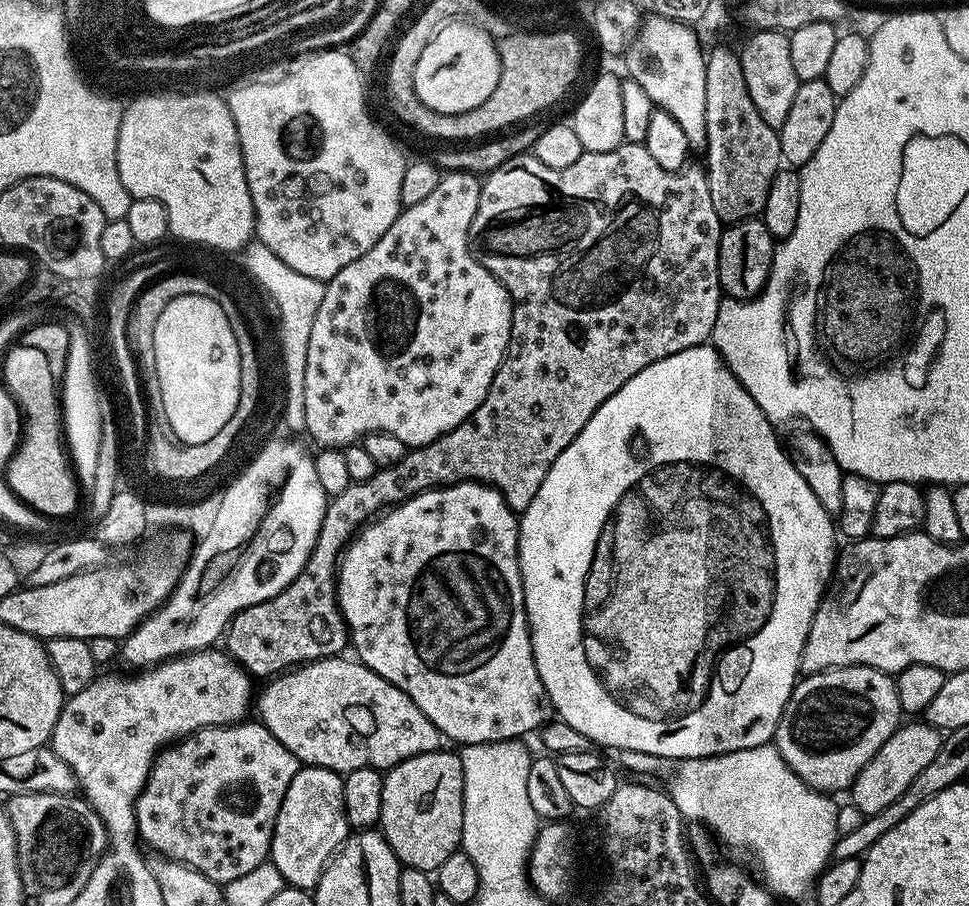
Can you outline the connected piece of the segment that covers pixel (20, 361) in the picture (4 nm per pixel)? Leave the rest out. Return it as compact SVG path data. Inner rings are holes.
M8 348L8 384L12 384L12 392L20 396L20 409L28 412L28 436L24 436L24 448L20 448L20 456L12 460L12 484L16 489L28 496L32 504L40 504L44 512L65 512L71 517L76 508L76 492L78 493L78 477L72 467L70 453L66 447L66 437L62 431L62 417L56 413L56 407L62 400L52 400L52 376L48 376L48 364L44 364L44 356L32 348Z

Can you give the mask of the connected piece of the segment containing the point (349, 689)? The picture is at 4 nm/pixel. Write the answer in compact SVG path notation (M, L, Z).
M343 655L328 656L324 660L305 662L295 670L285 670L269 679L264 693L254 700L255 711L260 711L259 719L294 754L301 765L316 764L326 770L347 774L363 768L387 770L406 758L418 754L439 752L442 737L439 730L414 706L414 702L405 692L398 690L386 678L374 674L355 658L344 660Z

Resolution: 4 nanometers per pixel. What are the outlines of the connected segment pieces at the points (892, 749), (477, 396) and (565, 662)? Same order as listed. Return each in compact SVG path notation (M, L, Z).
M927 722L919 723L901 723L896 732L890 734L886 742L882 742L882 750L878 750L878 754L874 754L874 758L870 758L866 766L862 766L858 778L851 786L850 802L864 817L878 814L878 810L890 806L890 802L894 802L902 794L902 790L906 790L906 786L910 786L910 782L914 782L914 778L922 774L922 770L934 759L934 754L938 754L941 729L933 728Z
M444 172L435 190L430 190L422 202L414 202L414 206L404 208L399 218L346 270L338 270L334 279L324 286L322 306L318 306L318 314L314 314L314 327L310 329L310 346L306 346L306 374L304 375L304 428L320 443L321 449L338 448L363 441L370 432L385 432L394 434L394 438L402 438L409 448L420 448L423 444L434 442L442 434L454 430L478 406L482 406L482 398L486 398L486 390L490 390L490 382L494 382L494 374L498 374L498 366L504 360L504 355L510 342L512 329L512 300L508 292L476 260L472 248L468 245L470 222L474 222L474 214L480 201L480 186L482 180L474 172Z
M711 343L699 344L691 352L679 352L672 358L664 358L653 367L642 370L639 376L633 378L631 384L627 384L622 392L606 398L602 406L598 406L596 416L591 424L587 424L584 430L578 434L578 438L558 454L556 463L552 465L552 471L546 474L544 487L538 490L538 494L532 499L531 506L523 513L520 521L520 541L518 542L518 558L520 559L520 573L522 574L522 586L526 593L526 607L528 610L528 631L532 634L532 654L536 657L538 666L538 678L544 680L544 694L552 703L555 715L564 720L580 734L592 740L593 745L604 748L616 748L620 752L641 752L647 756L663 756L665 761L693 760L703 756L721 756L734 750L746 750L751 744L773 743L776 735L776 727L782 718L782 710L790 698L793 688L798 683L801 675L800 655L806 646L806 638L810 634L810 626L814 622L814 614L820 605L820 599L832 579L834 571L834 557L838 548L834 544L838 541L838 528L834 518L822 508L822 503L814 496L805 478L793 469L792 457L787 451L776 448L780 440L774 433L768 432L774 428L773 421L766 418L766 414L750 398L748 391L738 382L738 378L729 373L728 365L720 353L715 351Z

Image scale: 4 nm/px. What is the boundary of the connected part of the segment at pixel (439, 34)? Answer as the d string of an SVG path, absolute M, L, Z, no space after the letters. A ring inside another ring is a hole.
M457 24L456 28L451 28L450 25L443 26L438 29L432 38L432 45L428 47L428 52L424 52L424 60L420 60L420 68L414 68L414 90L418 94L418 98L426 106L430 106L430 110L438 110L438 114L462 114L466 110L474 110L474 106L482 106L482 102L486 102L486 98L490 98L490 94L494 94L494 86L498 86L498 74L500 73L500 49L497 41L492 38L486 30L476 26L467 26L465 24Z

